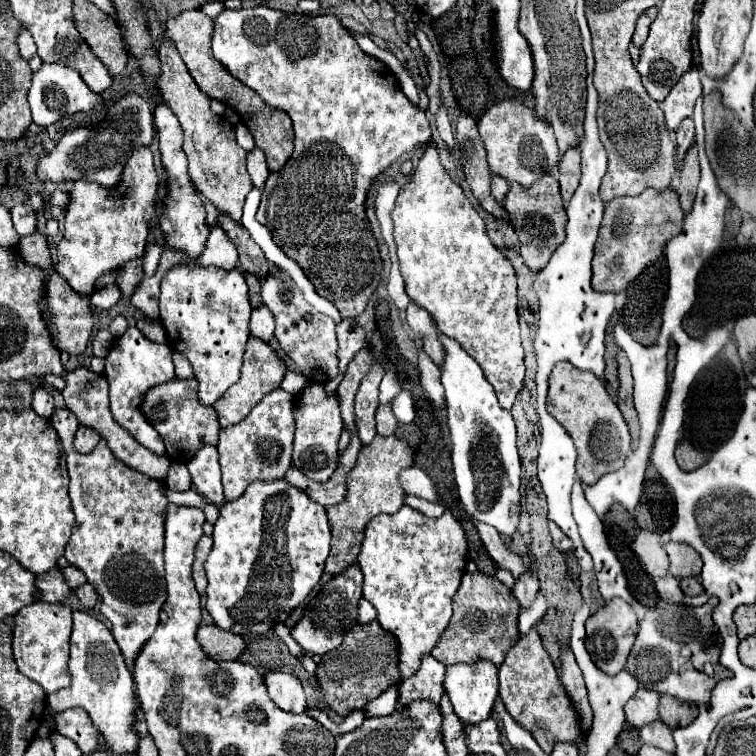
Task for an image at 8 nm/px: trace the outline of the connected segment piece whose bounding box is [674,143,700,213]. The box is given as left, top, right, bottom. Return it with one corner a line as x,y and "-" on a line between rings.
692,143
692,147
688,149
688,153
684,155
682,169
680,169
678,179
676,179
676,183
674,183
674,189
676,189
678,197
680,197
680,205
682,205
682,211
684,211
684,213
688,213
688,209
692,209
698,181
700,181
698,149
696,149
696,143

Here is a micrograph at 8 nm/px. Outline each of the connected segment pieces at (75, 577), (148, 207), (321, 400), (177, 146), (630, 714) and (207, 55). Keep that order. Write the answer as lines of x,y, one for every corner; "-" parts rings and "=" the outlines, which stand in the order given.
68,565
68,567
60,567
60,571
62,571
64,579
66,579
66,585
68,585
72,591
74,591
76,587
80,587
80,585
84,585
84,583
86,583
84,573
82,573
80,569
72,567
72,565
=
138,147
124,167
122,181
116,187
100,187
96,183
76,181
72,187
72,201
66,213
66,229
64,237
56,247
58,253
58,273
68,277
68,283
82,297
90,297
94,293
94,281
106,271
118,271
124,263
132,259
140,259
144,255
146,235
150,229
150,219
154,219
154,201
158,193
158,175
152,163
152,151
148,147
=
308,383
300,399
294,403
294,417
296,417
296,435
294,435
292,465
298,467
308,479
314,481
330,479
332,471
336,469
338,439
344,427
336,397
328,395
320,383
=
164,103
156,105
154,109
154,121
158,127
158,137
160,137
160,153
162,153
162,163
168,175
166,183
166,199
164,199
164,209
158,219
158,227
164,233
164,247
174,247
176,251
182,251
188,255
188,259
196,259
202,255
210,227
206,223
206,209
200,199
200,193
196,193
196,187
188,175
188,161
186,153
182,149
182,127
172,109
=
638,689
634,697
626,703
626,719
634,727
644,727
646,723
652,723
658,717
658,699
660,695
650,689
=
200,9
192,11
182,11
176,17
166,19
166,35
176,43
178,53
182,55
190,75
194,77
196,85
200,91
204,91
208,97
222,101
228,107
234,107
236,113
244,119
246,127
252,133
256,147
264,151
268,159
268,169
278,171
292,155
292,141
294,141
294,131
288,115
278,109
270,109
268,105
262,103
262,99
248,87
244,87
236,77
232,77
214,57
210,49
210,39
212,39
212,19
206,17

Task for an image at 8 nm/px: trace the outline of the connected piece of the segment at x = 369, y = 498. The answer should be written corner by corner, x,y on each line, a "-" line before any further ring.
376,435
370,445
364,445
358,453
358,461
348,475
348,493
342,503
326,507
330,529
332,529
332,551
326,561
328,575
340,575
344,569
356,563
360,545
364,539
364,529
370,519
380,513
396,513
404,505
404,491
400,491
398,475
404,467
414,465
414,451
406,441
398,437

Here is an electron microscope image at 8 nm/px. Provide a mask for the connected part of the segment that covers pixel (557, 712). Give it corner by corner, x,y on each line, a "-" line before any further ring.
536,629
528,631
528,635
522,635
520,641
508,651
504,663
498,667
498,681
498,693
506,711
514,717
516,723
532,733
536,743
540,743
546,753
552,753
552,747
558,741
582,743
578,715
570,707
570,699

